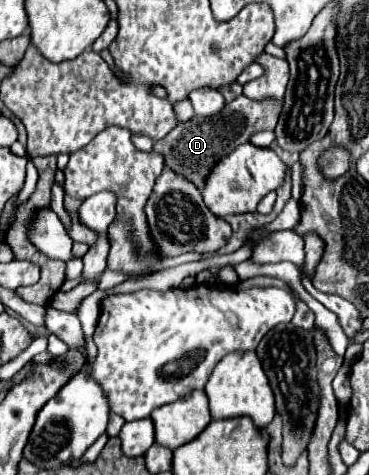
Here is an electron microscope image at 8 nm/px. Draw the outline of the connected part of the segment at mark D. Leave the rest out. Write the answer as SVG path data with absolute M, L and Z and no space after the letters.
M240 95L232 103L226 103L226 107L216 115L192 117L190 121L180 123L162 141L154 143L154 151L164 157L166 165L182 165L182 175L190 179L198 191L202 191L212 167L232 153L240 141L248 141L254 133L272 131L276 127L278 113L282 109L280 105L282 103L274 105L274 101L250 101L248 97Z

